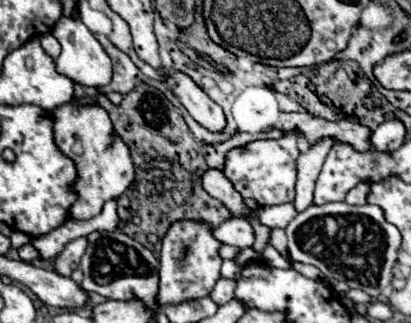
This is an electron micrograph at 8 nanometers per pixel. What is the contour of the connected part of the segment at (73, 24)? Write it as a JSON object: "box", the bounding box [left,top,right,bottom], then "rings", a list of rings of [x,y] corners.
{"box":[51,17,111,87],"rings":[[[61,17],[51,33],[63,47],[61,55],[55,59],[61,75],[73,79],[75,83],[89,83],[91,87],[105,87],[111,81],[111,59],[79,17]]]}

